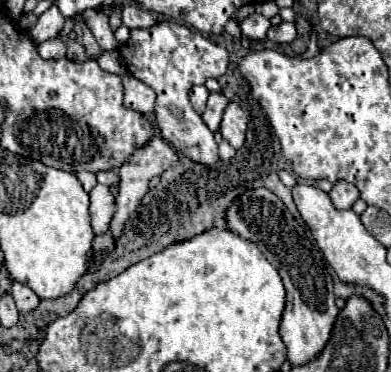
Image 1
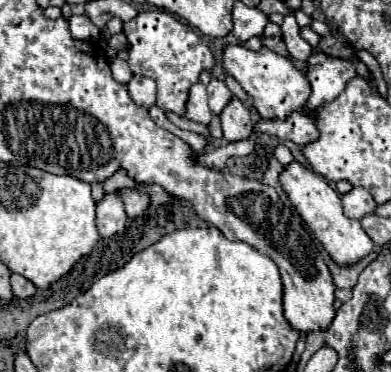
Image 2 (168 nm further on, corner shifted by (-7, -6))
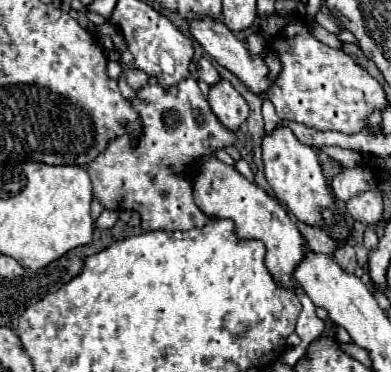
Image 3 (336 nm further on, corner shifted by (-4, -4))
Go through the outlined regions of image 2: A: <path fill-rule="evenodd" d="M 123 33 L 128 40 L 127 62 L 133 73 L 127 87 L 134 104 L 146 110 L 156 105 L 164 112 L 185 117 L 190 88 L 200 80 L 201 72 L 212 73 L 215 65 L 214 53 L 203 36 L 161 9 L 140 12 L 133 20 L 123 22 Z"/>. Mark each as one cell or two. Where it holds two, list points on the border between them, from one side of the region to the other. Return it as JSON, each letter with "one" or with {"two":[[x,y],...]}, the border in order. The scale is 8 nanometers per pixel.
{"A":{"two":[[133,75],[144,75],[155,83],[155,104]]}}

